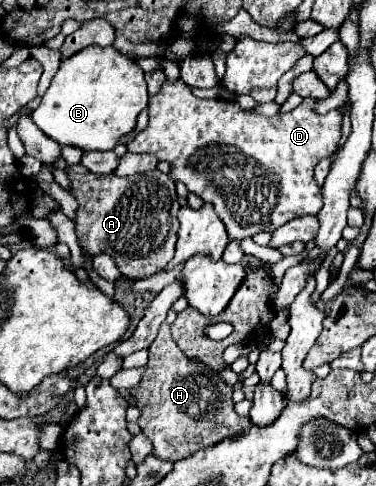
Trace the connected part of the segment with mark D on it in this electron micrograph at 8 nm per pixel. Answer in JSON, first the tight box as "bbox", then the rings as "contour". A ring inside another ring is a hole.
{"bbox":[127,80,343,240],"contour":[[[167,80],[159,96],[149,100],[149,126],[127,144],[127,150],[135,154],[145,152],[159,160],[167,160],[171,164],[171,178],[175,182],[183,182],[189,192],[213,204],[231,240],[241,240],[257,232],[275,232],[291,218],[317,214],[323,206],[321,188],[313,178],[313,166],[337,152],[343,114],[341,110],[317,114],[315,102],[315,98],[305,98],[295,110],[265,118],[257,116],[255,112],[241,110],[233,100],[195,98],[183,80]]]}

